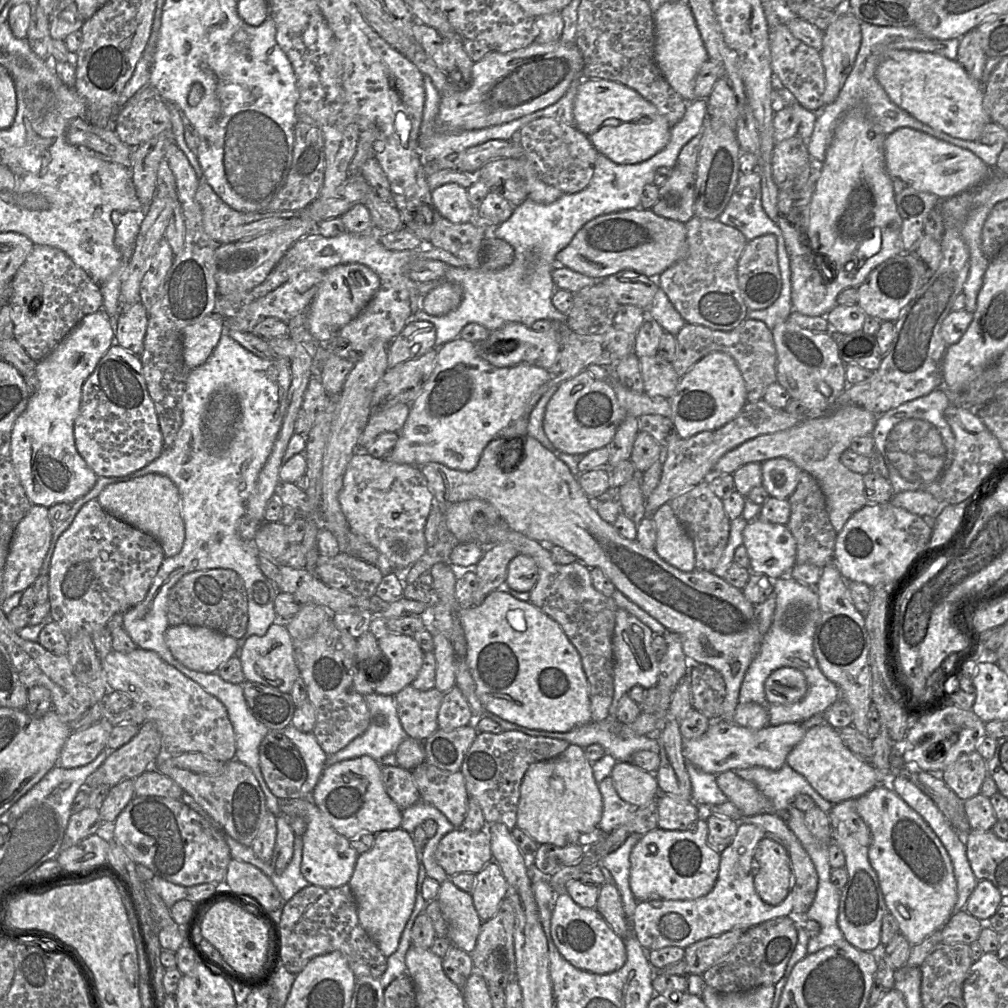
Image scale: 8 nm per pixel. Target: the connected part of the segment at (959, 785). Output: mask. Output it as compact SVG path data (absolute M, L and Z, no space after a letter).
M976 751L962 754L939 774L945 784L962 801L966 801L980 793L987 775L987 761Z

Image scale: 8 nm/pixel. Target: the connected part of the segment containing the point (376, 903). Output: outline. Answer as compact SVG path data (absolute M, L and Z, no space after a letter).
M402 828L376 834L372 848L358 856L349 886L356 898L359 922L387 958L397 950L414 909L418 872L412 834Z

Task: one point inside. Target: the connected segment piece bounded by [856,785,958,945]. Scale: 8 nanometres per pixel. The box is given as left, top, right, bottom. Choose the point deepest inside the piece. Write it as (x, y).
(915, 873)

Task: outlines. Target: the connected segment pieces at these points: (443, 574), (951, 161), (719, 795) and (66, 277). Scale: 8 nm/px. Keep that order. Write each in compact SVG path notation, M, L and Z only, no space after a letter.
M439 562L430 574L434 599L457 608L467 645L465 660L486 712L549 732L568 732L592 721L589 682L580 654L557 621L503 589L489 593L478 606L460 609L455 590L457 570L449 562Z
M898 128L884 141L886 167L891 177L900 178L907 186L946 199L987 181L992 168L973 152L937 139L924 132Z
M686 762L686 768L691 781L692 801L699 807L707 804L723 804L728 801L717 785L717 775L703 772L689 762Z
M34 244L33 250L10 281L10 297L7 304L11 307L14 338L27 354L38 362L51 353L83 317L101 310L103 297L101 285L75 264L65 252L52 246Z

